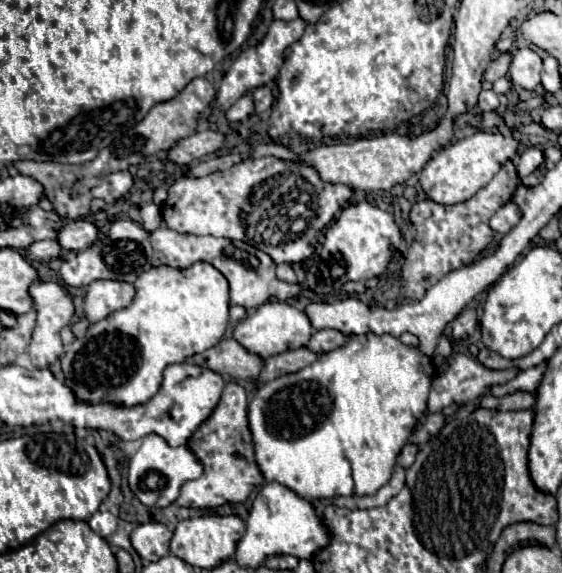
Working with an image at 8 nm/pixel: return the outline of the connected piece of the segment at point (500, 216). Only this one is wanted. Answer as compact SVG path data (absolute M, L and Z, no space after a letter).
M509 201L509 203L505 203L505 205L493 215L491 227L493 227L493 231L507 233L507 231L511 231L511 229L519 223L519 219L521 219L519 207L517 207L513 201Z

